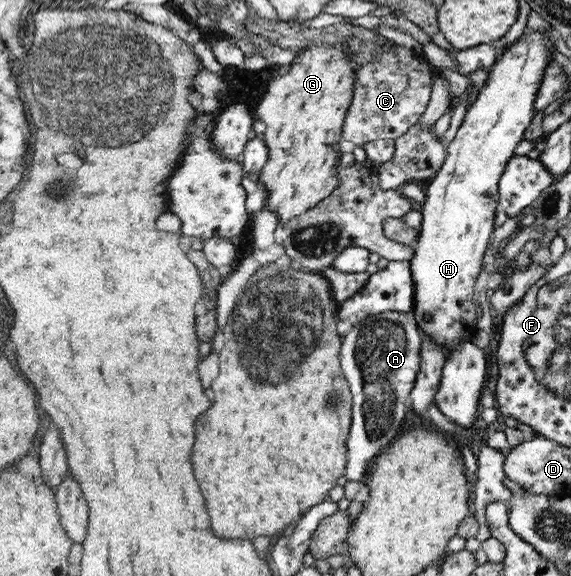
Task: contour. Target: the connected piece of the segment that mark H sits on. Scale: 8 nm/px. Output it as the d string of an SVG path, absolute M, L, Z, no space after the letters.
M526 30L518 40L512 44L506 46L506 50L499 55L499 58L495 61L495 64L490 67L489 79L481 90L476 92L474 103L466 110L466 115L454 139L451 142L446 143L446 159L442 164L442 167L436 172L436 175L430 179L430 184L426 189L425 200L419 208L422 209L423 217L421 229L419 230L419 236L414 242L414 257L410 259L410 272L412 272L412 280L414 280L414 315L416 316L416 322L419 323L420 328L424 330L426 336L430 336L434 342L442 344L444 346L444 354L449 355L450 351L458 347L458 342L462 338L466 338L468 331L470 331L470 323L476 319L476 307L472 303L472 291L474 291L474 283L482 271L482 259L484 259L484 251L490 243L490 237L492 237L492 229L494 229L494 209L498 207L498 181L503 177L504 169L508 166L512 155L514 155L514 149L516 145L522 141L522 137L526 134L526 129L531 125L532 118L535 117L535 102L536 96L539 95L541 89L542 78L544 78L546 67L548 63L554 59L554 53L550 52L550 49L554 49L552 39L548 34L544 34L540 31Z

